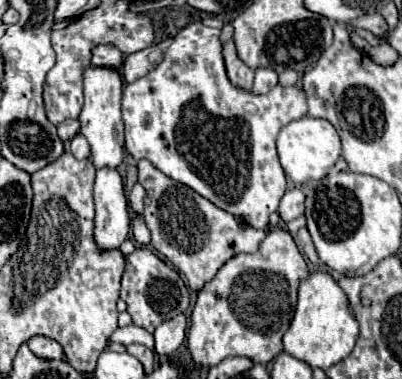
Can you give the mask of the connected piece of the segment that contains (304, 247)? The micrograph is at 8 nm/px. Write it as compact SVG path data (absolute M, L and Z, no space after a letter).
M303 227L303 229L299 229L297 231L297 235L295 235L295 243L297 243L297 247L299 247L299 251L311 261L311 263L319 263L319 257L317 257L317 253L315 253L315 247L313 247L313 241L311 241L311 237L309 237L309 231Z

